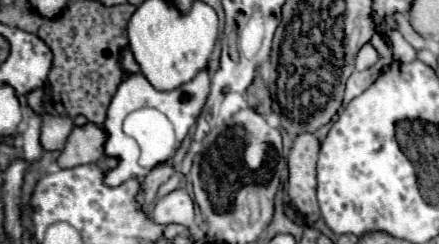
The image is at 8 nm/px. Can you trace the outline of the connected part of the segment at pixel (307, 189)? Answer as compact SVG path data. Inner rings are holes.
M300 133L288 155L288 197L292 205L306 215L310 223L320 219L320 207L316 201L316 159L320 141L316 133Z

